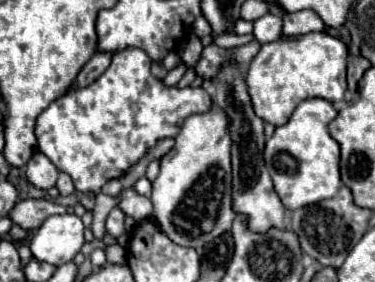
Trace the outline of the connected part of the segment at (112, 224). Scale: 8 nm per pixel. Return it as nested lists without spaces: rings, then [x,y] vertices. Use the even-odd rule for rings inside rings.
[[[115,206],[111,212],[109,212],[109,216],[107,216],[107,222],[105,222],[105,228],[107,228],[107,232],[113,236],[113,238],[119,238],[123,232],[125,232],[125,226],[123,226],[123,218],[125,218],[125,214]]]

